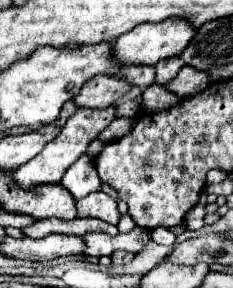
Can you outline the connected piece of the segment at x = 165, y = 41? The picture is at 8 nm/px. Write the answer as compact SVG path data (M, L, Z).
M165 19L161 23L141 23L133 31L119 35L117 41L111 43L111 59L117 65L157 65L159 61L181 55L181 51L187 47L191 37L195 35L195 29L185 19Z

